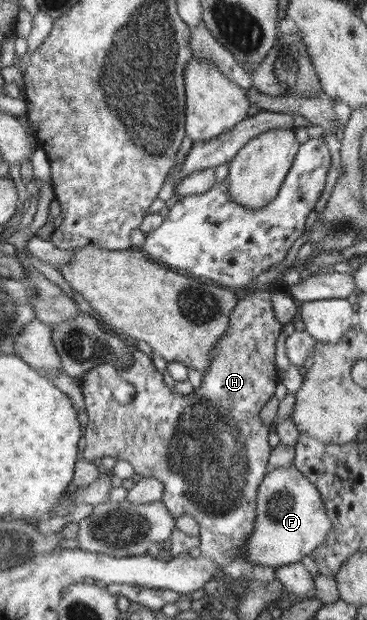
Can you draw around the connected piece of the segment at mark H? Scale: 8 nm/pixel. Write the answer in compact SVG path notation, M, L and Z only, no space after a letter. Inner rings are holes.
M256 290L252 294L248 294L243 299L238 300L238 305L234 307L234 313L230 315L230 327L226 329L226 335L218 341L218 347L214 349L214 357L210 357L210 367L203 373L201 385L194 389L190 397L185 397L178 393L175 389L170 389L164 383L162 374L156 370L154 365L150 363L150 354L144 347L134 347L134 363L128 368L119 368L108 363L102 363L96 365L86 373L81 379L82 394L84 396L84 402L86 404L86 413L88 416L88 423L83 429L83 444L81 445L80 457L85 461L93 462L97 457L116 457L116 460L124 460L132 464L134 472L140 474L142 478L155 478L158 479L164 487L163 497L161 503L165 505L168 512L177 519L177 517L183 515L191 515L194 517L198 525L200 526L199 536L199 548L196 551L210 560L218 562L218 566L222 566L222 571L232 577L232 579L242 579L242 581L262 581L262 583L270 583L276 579L274 567L262 567L262 565L250 565L246 553L244 553L243 546L246 541L250 541L251 532L254 530L256 520L256 507L257 507L257 492L259 491L259 485L262 484L264 477L270 471L269 457L272 451L272 447L268 444L269 427L266 427L261 421L260 411L272 397L275 396L275 391L279 381L279 375L276 368L276 339L280 335L282 329L282 323L276 318L274 313L274 305L272 304L272 294L268 291ZM120 381L128 381L132 383L136 393L134 398L127 405L119 404L114 395L112 389Z

